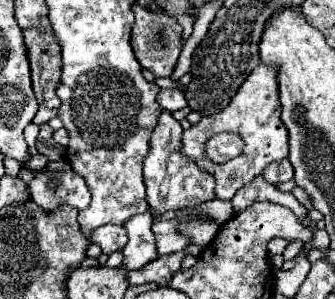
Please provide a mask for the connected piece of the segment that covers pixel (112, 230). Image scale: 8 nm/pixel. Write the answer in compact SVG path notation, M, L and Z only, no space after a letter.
M103 225L97 231L93 231L93 241L103 249L103 253L111 255L115 251L121 251L127 245L127 233L123 231L123 227L111 227L111 225Z

